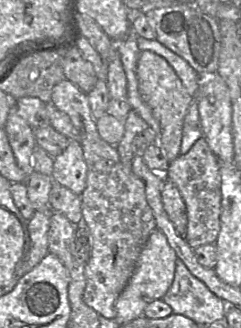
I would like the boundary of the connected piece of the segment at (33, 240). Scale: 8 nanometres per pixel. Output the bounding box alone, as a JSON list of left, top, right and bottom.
[22,206,56,271]

